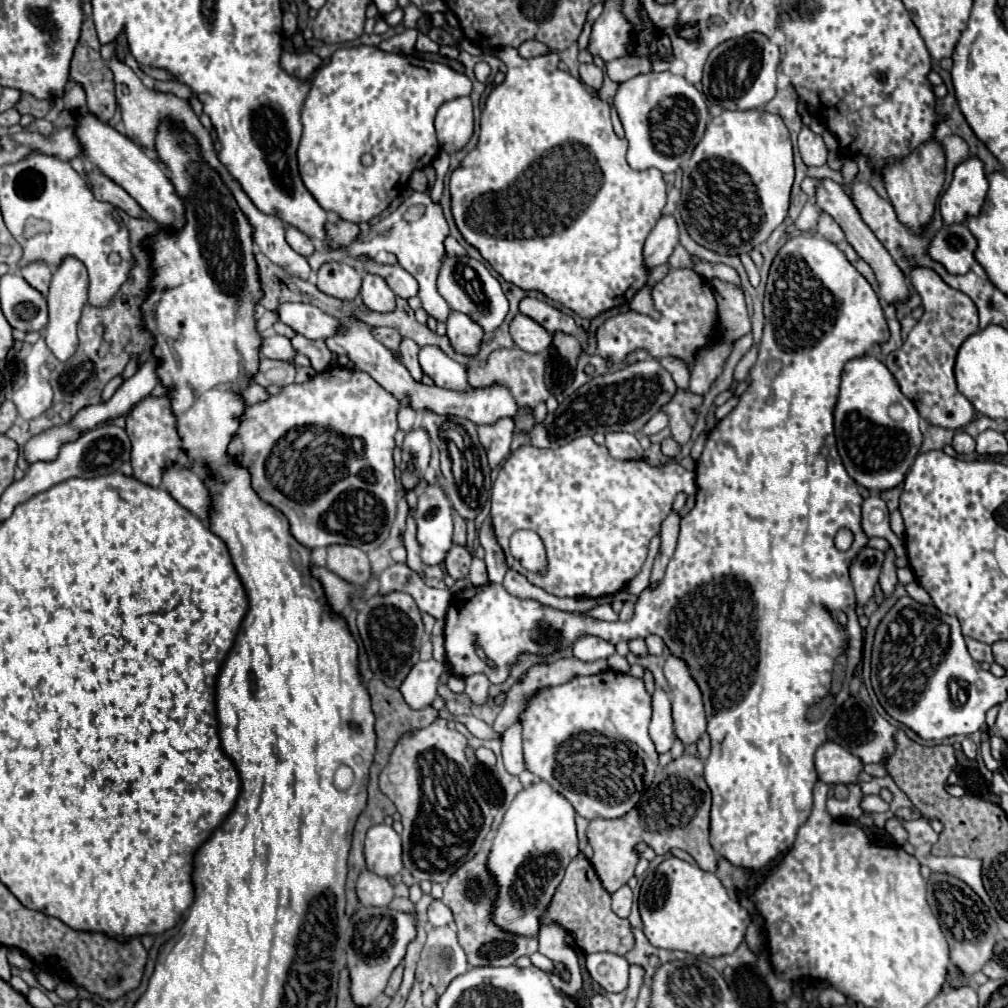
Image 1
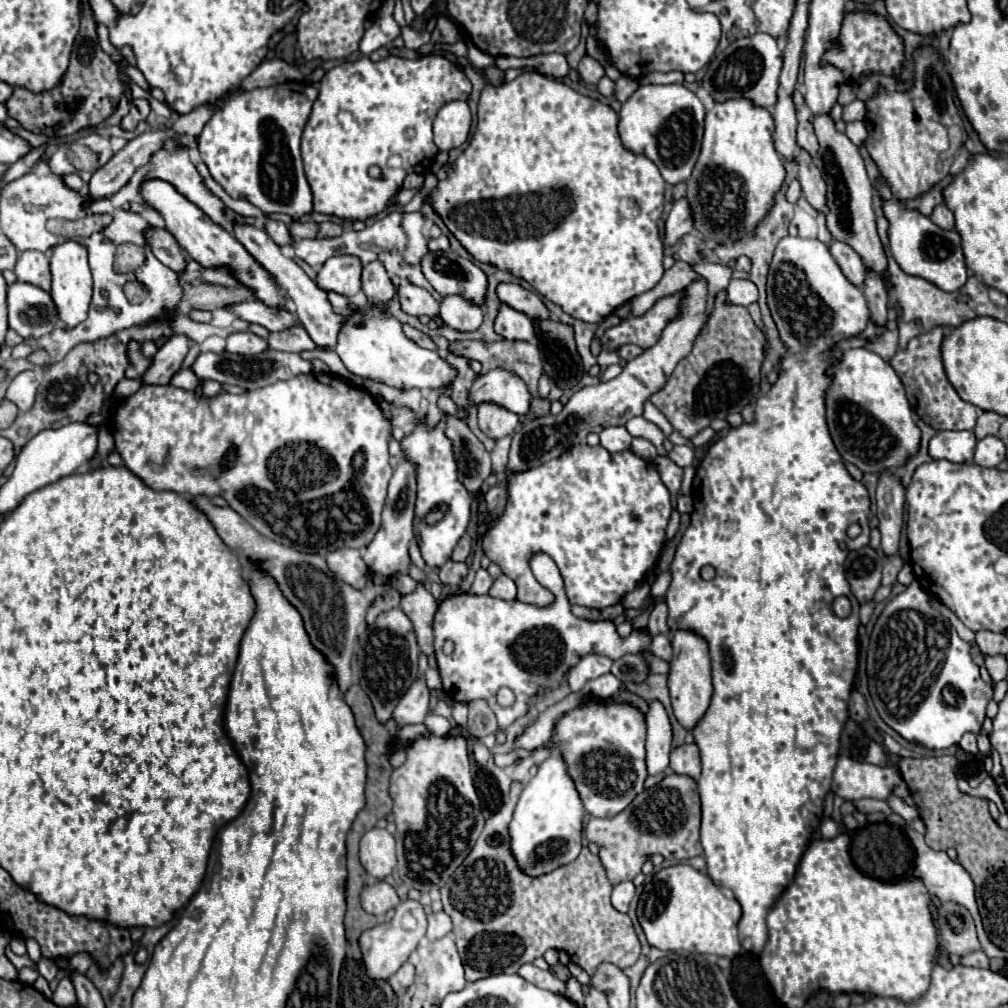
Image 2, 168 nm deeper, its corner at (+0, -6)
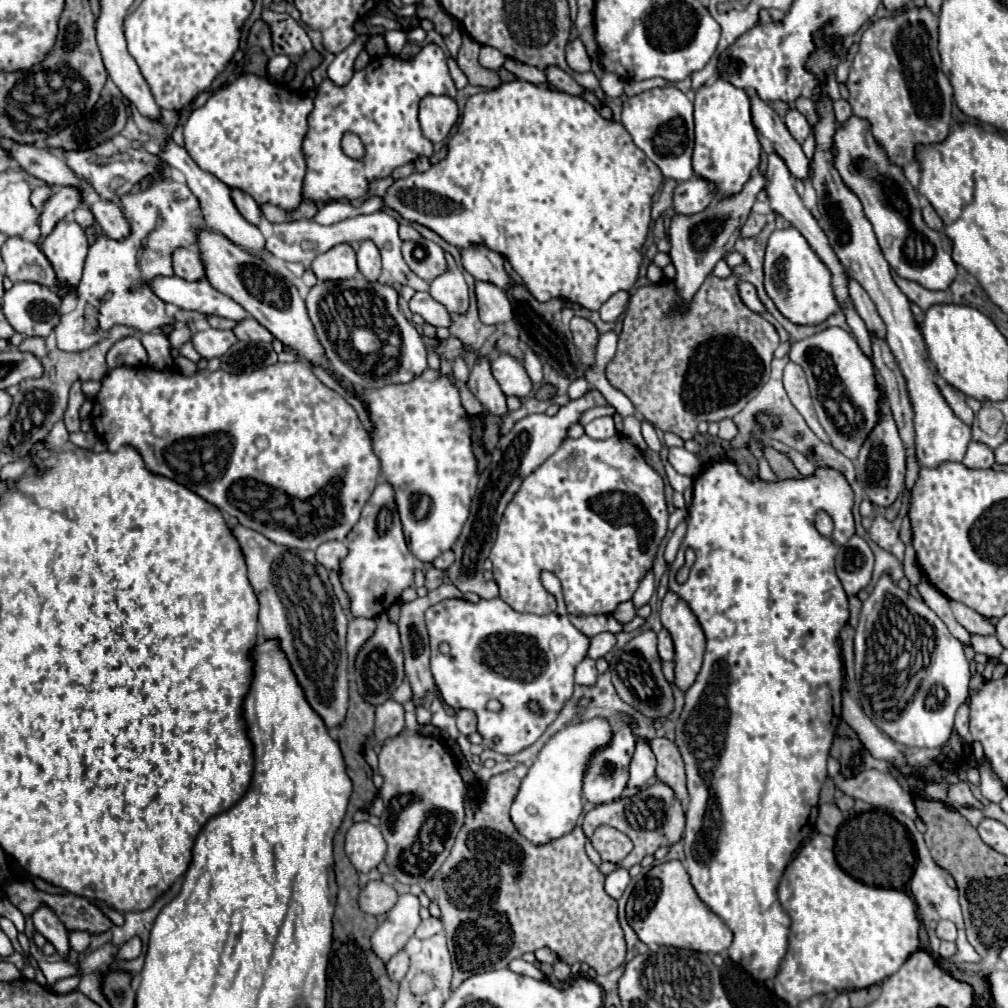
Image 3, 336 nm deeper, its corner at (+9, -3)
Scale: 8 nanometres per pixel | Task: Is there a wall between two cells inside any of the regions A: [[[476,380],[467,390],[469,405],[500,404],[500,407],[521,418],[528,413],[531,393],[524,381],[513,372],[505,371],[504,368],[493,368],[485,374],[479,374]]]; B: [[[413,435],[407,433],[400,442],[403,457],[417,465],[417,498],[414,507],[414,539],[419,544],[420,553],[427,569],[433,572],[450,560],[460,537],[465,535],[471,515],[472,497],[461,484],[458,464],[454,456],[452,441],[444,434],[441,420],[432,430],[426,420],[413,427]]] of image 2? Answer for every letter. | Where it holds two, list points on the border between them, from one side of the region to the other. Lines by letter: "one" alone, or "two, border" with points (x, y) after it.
A: one
B: one

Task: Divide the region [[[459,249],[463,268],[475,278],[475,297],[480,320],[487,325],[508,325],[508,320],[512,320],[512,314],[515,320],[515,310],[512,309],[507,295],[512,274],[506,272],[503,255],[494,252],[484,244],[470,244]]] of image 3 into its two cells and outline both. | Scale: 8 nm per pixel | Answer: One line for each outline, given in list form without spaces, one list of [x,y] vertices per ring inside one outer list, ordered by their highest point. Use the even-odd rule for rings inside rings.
[[[470,244],[465,248],[459,248],[462,254],[462,266],[475,280],[483,280],[496,284],[502,290],[507,291],[511,285],[512,274],[506,272],[505,259],[499,252],[488,248],[484,244]]]
[[[475,280],[475,297],[476,297],[479,318],[484,324],[487,324],[487,325],[497,325],[497,324],[508,325],[508,320],[512,320],[512,314],[514,314],[514,320],[515,320],[515,310],[512,309],[512,305],[511,305],[510,299],[508,298],[507,291],[502,290],[502,288],[499,288],[499,286],[496,286],[496,284],[484,282],[483,280]]]

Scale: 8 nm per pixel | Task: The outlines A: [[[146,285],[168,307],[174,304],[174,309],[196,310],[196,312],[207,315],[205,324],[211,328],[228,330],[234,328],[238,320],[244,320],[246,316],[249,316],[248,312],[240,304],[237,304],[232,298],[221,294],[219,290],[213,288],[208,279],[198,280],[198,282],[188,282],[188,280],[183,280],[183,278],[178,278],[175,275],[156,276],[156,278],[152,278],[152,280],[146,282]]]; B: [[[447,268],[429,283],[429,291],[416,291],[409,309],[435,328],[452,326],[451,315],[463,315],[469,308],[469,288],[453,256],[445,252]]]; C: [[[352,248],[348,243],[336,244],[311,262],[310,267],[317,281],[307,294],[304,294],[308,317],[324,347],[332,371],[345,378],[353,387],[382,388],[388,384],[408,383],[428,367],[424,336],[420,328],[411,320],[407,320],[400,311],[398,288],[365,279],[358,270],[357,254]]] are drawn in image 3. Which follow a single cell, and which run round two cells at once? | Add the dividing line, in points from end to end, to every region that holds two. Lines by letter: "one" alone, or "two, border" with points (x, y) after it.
A: two, border (207, 315), (219, 315), (236, 321)
B: two, border (429, 291), (440, 302), (451, 314)
C: two, border (358, 270), (351, 277), (344, 279), (317, 280)

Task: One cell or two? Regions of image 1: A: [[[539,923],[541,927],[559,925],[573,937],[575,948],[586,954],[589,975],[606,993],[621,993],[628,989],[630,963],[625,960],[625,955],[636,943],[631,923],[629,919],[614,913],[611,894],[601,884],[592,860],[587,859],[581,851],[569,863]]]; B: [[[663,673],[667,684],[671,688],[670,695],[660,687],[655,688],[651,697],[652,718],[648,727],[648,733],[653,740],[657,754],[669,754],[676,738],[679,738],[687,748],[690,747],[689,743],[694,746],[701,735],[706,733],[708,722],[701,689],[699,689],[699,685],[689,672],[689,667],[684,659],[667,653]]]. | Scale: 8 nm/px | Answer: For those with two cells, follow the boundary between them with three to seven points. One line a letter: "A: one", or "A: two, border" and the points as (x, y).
A: two, border (586, 954), (595, 951), (607, 951), (624, 958)
B: two, border (670, 694), (671, 718), (676, 737)

